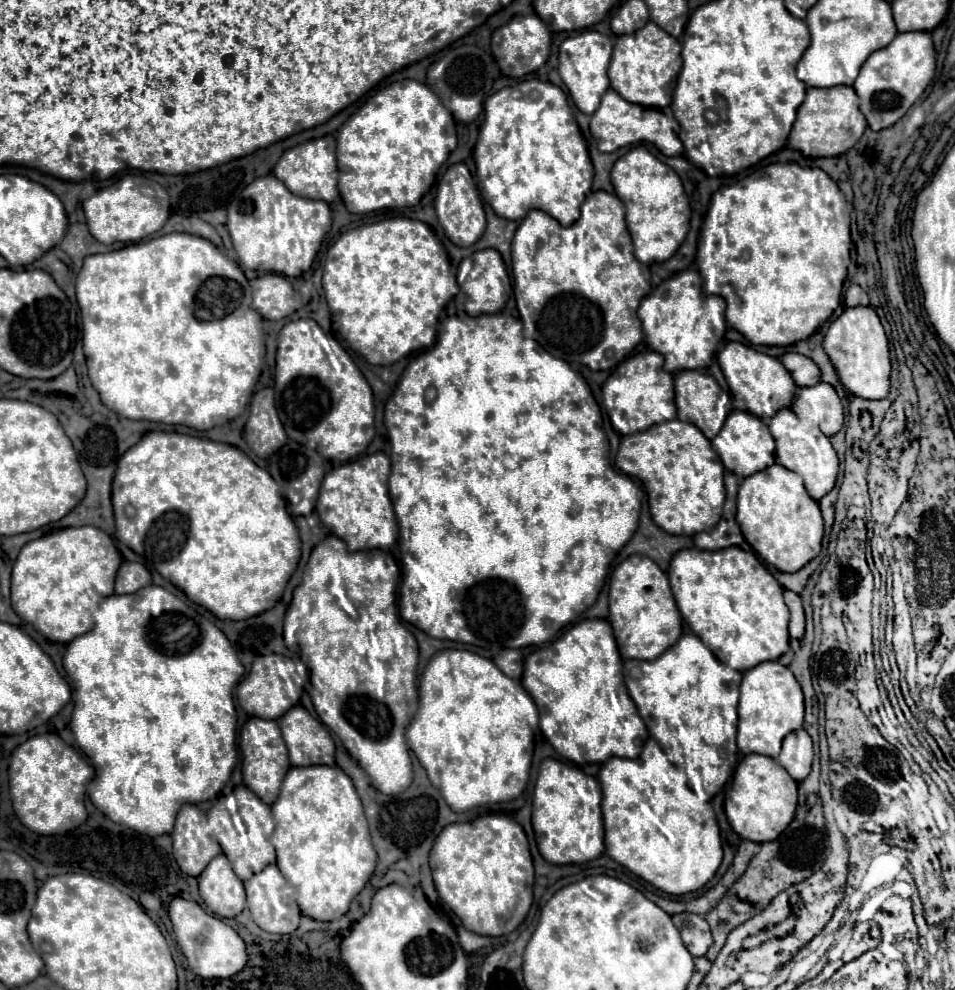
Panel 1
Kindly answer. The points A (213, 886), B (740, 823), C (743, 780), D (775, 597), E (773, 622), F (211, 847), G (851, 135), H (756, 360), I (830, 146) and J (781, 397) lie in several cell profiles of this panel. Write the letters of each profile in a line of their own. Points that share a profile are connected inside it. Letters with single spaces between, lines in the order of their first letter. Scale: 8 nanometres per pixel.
A
B C
D E
F
G I
H J

